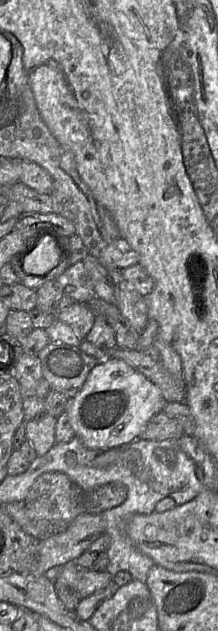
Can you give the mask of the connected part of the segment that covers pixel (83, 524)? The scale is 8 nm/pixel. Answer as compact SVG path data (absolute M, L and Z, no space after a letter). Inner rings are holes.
M101 514L79 515L65 530L42 540L36 570L20 575L42 576L53 567L76 561L105 531L106 521Z

